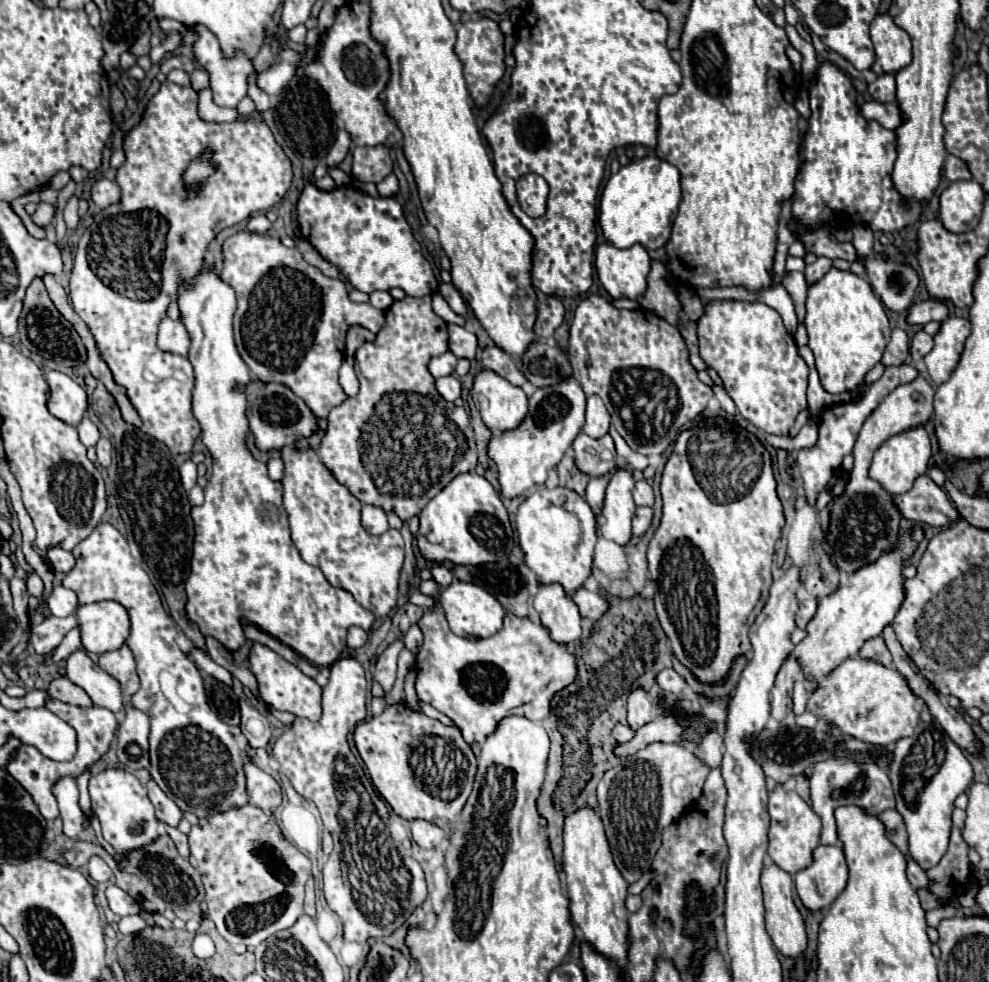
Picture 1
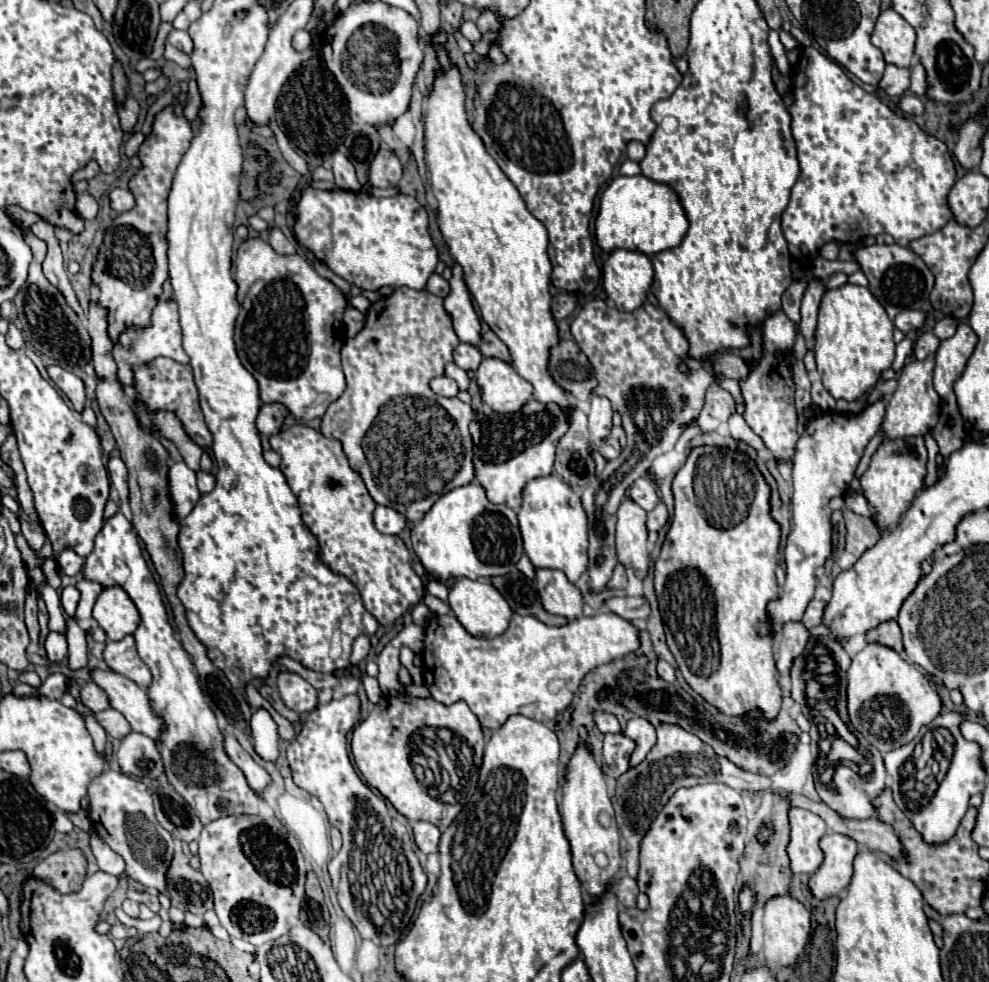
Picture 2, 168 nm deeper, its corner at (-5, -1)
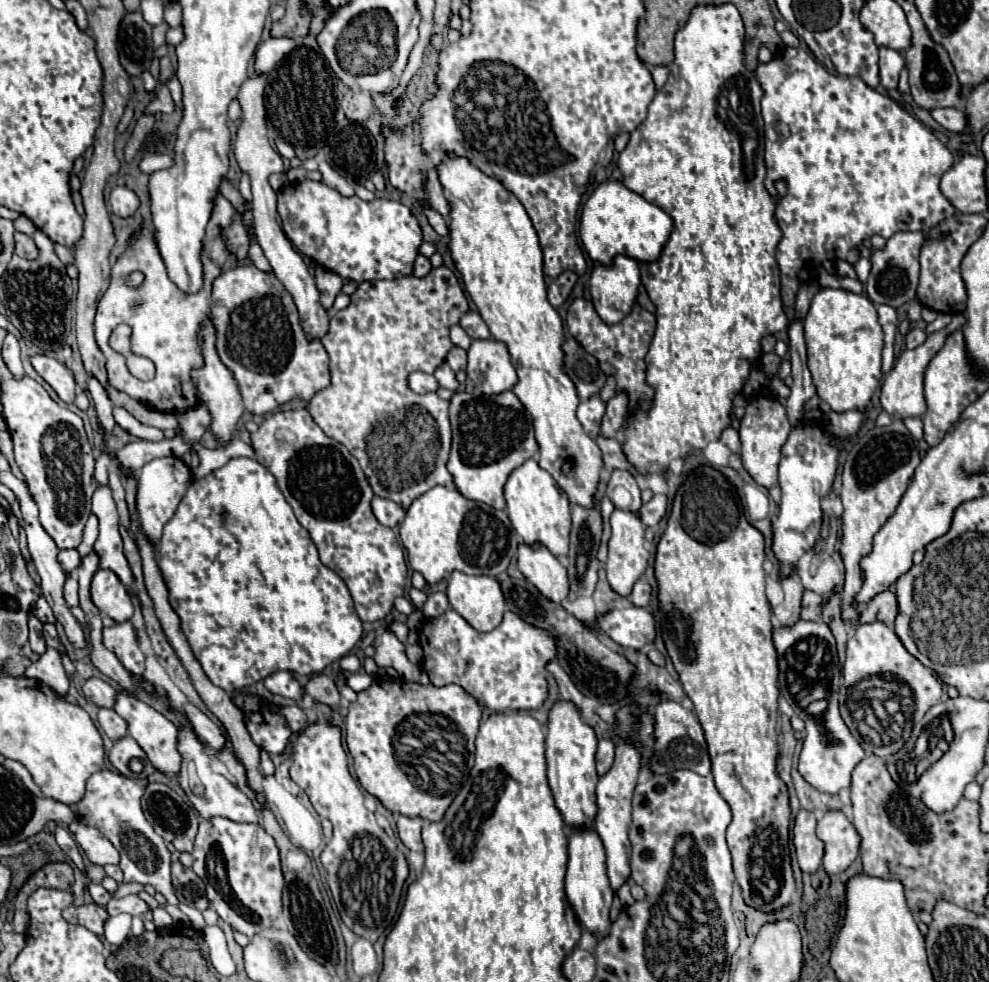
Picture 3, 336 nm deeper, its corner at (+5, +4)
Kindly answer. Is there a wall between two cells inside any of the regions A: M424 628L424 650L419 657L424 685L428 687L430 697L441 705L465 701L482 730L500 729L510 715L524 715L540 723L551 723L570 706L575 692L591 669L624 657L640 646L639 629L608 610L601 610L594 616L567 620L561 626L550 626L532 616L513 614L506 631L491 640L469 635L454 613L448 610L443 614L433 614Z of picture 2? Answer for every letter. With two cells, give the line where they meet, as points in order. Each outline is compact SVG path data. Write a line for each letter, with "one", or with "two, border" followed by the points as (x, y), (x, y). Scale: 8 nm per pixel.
A: one

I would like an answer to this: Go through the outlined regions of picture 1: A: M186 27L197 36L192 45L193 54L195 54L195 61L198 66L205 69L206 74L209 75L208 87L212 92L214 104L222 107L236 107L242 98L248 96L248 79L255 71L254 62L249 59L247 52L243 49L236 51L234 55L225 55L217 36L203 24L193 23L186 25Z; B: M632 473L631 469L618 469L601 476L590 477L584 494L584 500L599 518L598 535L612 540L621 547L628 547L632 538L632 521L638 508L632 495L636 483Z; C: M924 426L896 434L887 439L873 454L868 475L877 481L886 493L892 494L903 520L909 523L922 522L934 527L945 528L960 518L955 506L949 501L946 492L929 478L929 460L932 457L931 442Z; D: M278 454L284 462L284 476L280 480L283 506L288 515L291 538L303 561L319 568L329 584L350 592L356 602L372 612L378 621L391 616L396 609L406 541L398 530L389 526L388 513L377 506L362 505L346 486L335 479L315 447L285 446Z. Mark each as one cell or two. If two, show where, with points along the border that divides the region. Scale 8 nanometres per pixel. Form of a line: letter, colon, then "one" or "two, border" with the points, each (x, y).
A: one
B: two, border (614, 471), (604, 491), (599, 517)
C: two, border (926, 473), (921, 474), (909, 489), (893, 498)
D: two, border (362, 505), (360, 521), (366, 531), (372, 534), (381, 534), (390, 527)

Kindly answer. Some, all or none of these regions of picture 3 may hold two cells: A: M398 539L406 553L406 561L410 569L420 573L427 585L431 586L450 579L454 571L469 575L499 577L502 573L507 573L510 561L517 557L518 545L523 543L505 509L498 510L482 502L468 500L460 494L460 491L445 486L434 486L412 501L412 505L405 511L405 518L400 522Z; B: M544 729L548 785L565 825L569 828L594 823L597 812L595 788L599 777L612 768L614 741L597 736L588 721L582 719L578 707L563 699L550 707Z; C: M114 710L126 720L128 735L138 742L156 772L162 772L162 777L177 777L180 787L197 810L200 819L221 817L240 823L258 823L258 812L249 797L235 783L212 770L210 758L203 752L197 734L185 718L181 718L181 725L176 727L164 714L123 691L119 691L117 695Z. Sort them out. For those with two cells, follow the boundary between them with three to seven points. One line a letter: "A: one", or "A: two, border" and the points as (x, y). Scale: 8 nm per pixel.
A: one
B: two, border (600, 738), (597, 741), (594, 757), (594, 767), (598, 777)
C: two, border (179, 727), (176, 744), (182, 759), (177, 777)

